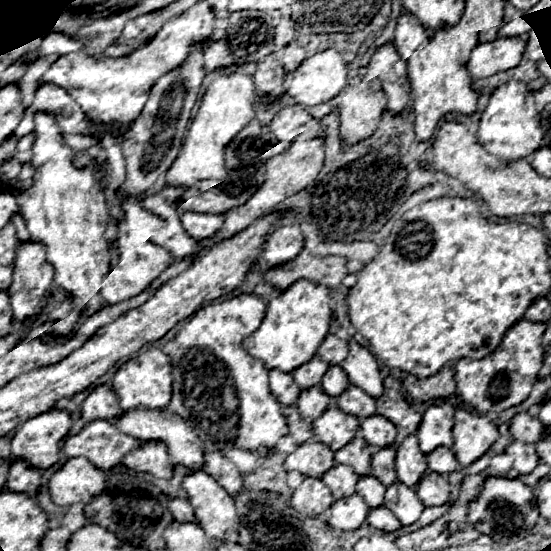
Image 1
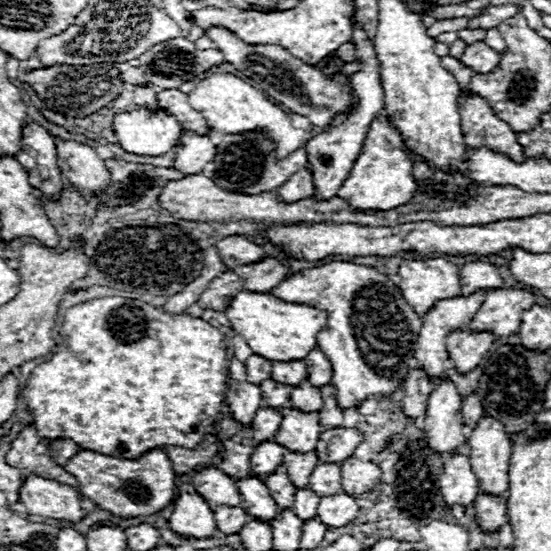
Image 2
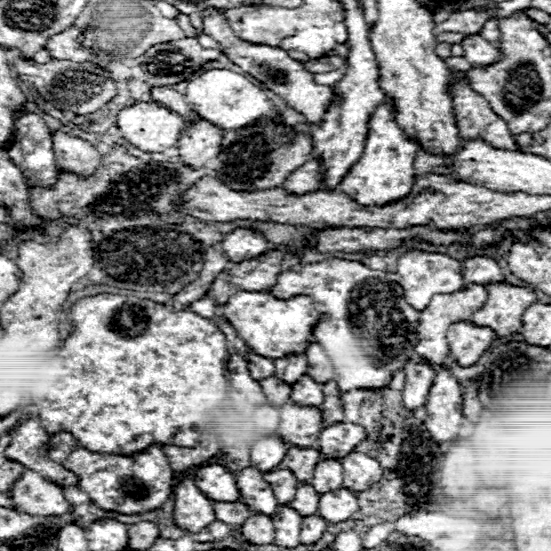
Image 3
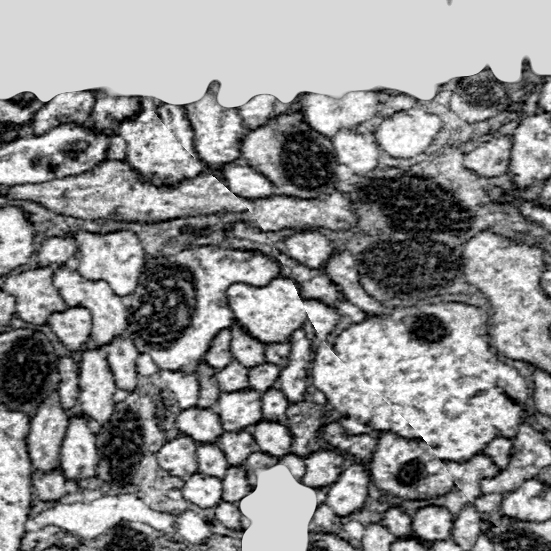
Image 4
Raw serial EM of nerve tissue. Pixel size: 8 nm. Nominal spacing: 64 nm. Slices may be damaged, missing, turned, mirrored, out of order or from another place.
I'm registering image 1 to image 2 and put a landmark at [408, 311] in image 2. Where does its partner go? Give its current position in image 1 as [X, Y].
[174, 388]

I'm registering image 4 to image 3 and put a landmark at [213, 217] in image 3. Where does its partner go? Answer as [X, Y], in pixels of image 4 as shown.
[347, 228]

